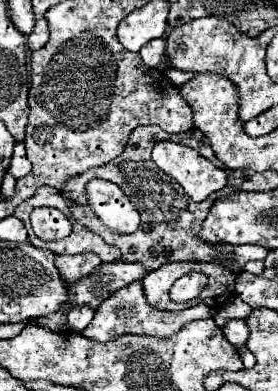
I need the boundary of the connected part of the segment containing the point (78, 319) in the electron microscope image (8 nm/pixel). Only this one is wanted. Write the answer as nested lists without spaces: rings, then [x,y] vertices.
[[[73,307],[69,313],[67,313],[67,319],[69,319],[69,331],[73,333],[81,333],[89,321],[93,319],[93,309],[89,307]]]

